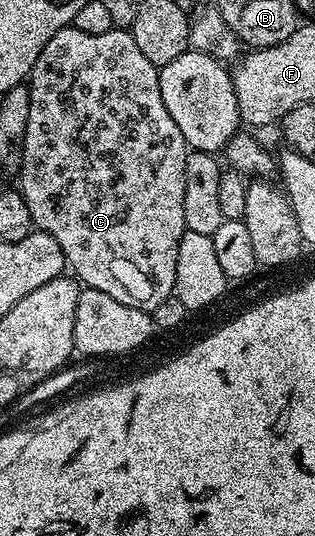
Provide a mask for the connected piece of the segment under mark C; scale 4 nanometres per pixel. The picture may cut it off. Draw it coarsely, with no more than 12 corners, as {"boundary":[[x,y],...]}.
{"boundary":[[132,32],[51,35],[19,192],[72,276],[174,296],[187,146]]}

